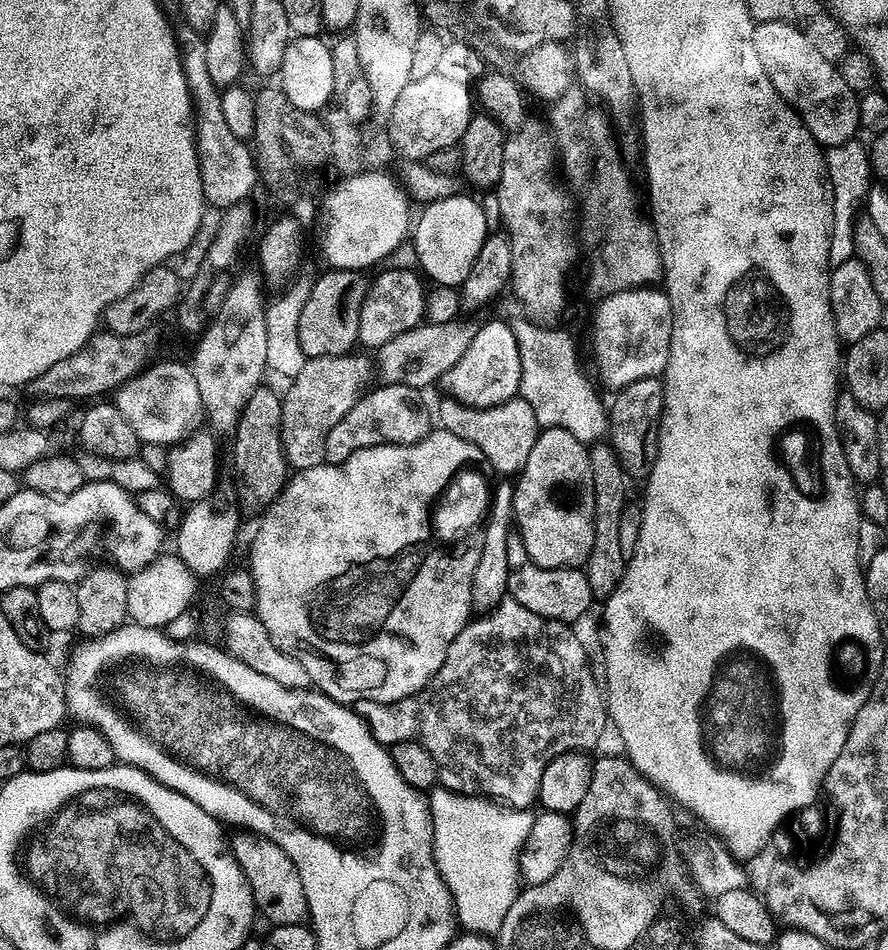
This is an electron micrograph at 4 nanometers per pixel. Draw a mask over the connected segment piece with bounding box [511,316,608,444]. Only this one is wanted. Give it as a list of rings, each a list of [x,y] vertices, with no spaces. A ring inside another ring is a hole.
[[[521,317],[511,321],[519,354],[519,397],[530,404],[542,428],[565,429],[585,444],[601,441],[608,430],[607,407],[578,364],[573,338],[559,327]]]

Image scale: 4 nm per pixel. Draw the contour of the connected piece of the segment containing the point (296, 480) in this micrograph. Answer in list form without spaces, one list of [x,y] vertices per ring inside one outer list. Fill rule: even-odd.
[[[437,427],[429,431],[418,442],[413,444],[379,444],[373,448],[363,448],[346,462],[341,464],[323,463],[293,471],[288,483],[280,491],[280,497],[269,504],[260,525],[256,528],[256,537],[252,540],[252,565],[250,571],[256,587],[255,613],[260,617],[262,626],[266,626],[266,634],[270,634],[270,642],[278,646],[280,652],[290,654],[302,666],[306,666],[306,674],[310,674],[312,684],[324,695],[340,704],[355,705],[358,700],[373,700],[379,704],[389,704],[420,692],[430,682],[448,653],[450,642],[468,624],[473,615],[472,579],[474,566],[478,566],[479,547],[475,543],[465,548],[445,546],[436,542],[428,544],[434,536],[433,525],[430,523],[430,509],[434,501],[443,493],[456,472],[465,466],[480,466],[485,463],[482,450],[470,442],[458,438],[458,434],[450,434],[444,428]]]

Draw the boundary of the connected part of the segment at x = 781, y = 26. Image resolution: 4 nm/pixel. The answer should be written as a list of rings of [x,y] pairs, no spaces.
[[[766,20],[753,27],[752,41],[766,78],[770,78],[774,90],[800,115],[806,130],[820,145],[830,149],[857,135],[856,130],[861,127],[858,94],[846,86],[843,71],[818,54],[804,31],[781,20]]]

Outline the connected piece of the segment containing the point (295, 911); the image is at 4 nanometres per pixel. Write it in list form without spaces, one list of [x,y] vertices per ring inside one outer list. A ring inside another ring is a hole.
[[[240,830],[235,834],[237,836],[231,837],[230,840],[232,857],[238,862],[242,874],[246,874],[246,882],[252,887],[257,913],[261,917],[264,915],[272,926],[305,923],[309,919],[306,890],[286,850],[282,850],[282,846],[270,842],[265,836],[257,836],[254,832]]]

